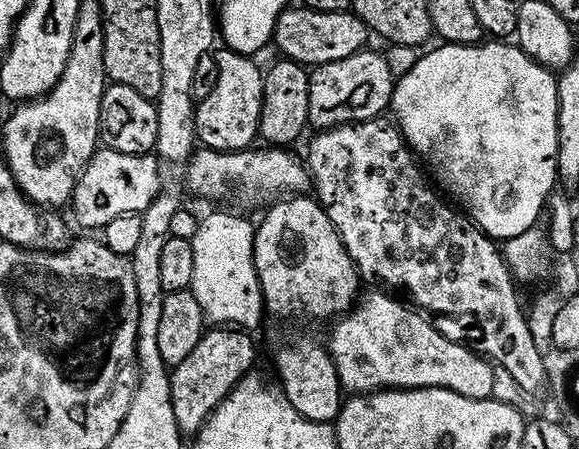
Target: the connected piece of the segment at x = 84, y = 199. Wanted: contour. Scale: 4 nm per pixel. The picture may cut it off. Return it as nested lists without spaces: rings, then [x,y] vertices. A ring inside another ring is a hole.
[[[106,148],[95,154],[90,167],[82,173],[78,187],[74,190],[72,211],[83,226],[83,231],[98,232],[116,216],[136,214],[141,216],[153,204],[160,193],[158,187],[158,168],[160,162],[154,156],[139,156],[137,154],[117,154]],[[98,230],[98,231],[94,231]]]

